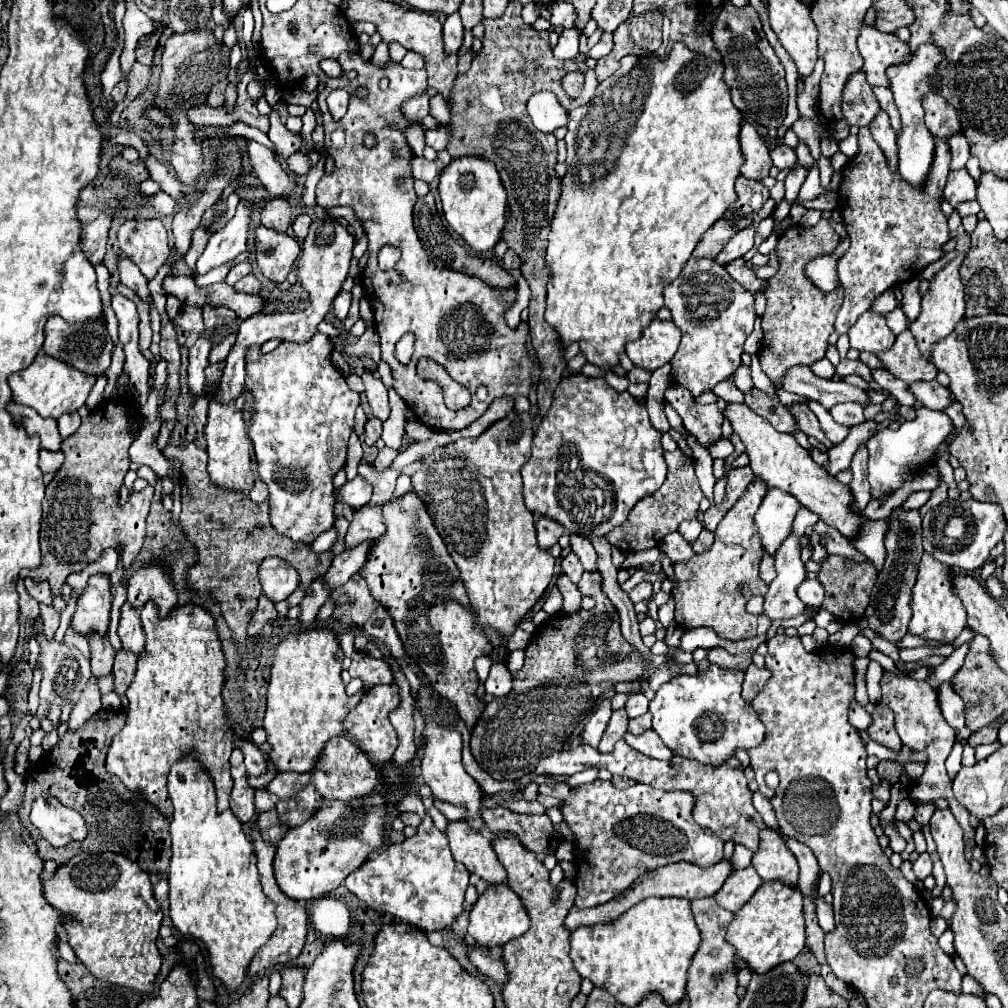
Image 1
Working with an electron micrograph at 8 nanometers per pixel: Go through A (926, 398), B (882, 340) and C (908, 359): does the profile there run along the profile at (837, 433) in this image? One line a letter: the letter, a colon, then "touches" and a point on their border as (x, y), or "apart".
A: apart
B: apart
C: apart

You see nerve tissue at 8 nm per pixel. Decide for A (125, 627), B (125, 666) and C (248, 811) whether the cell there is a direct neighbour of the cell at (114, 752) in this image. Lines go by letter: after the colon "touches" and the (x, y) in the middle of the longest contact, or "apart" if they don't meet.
A: touches (143, 631)
B: touches (134, 674)
C: touches (231, 777)

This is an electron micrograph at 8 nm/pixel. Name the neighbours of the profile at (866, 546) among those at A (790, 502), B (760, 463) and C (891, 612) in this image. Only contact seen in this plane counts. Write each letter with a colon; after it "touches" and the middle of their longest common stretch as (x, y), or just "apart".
A: apart
B: touches (860, 530)
C: touches (884, 546)

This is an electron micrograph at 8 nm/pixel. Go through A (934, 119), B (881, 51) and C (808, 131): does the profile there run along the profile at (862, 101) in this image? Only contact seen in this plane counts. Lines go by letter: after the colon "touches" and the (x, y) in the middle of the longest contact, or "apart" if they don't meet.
A: apart
B: touches (866, 78)
C: apart

